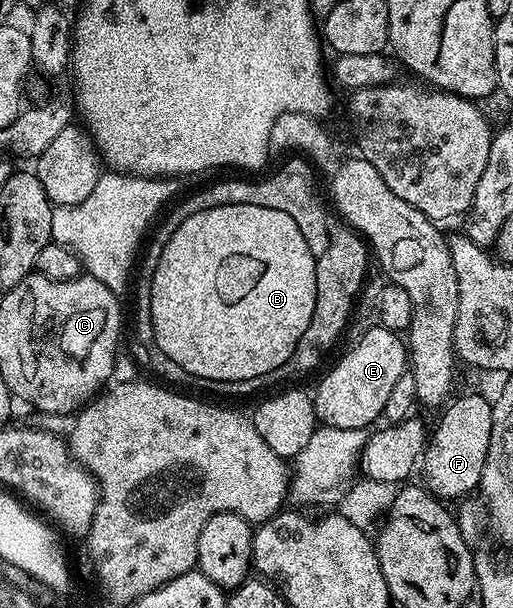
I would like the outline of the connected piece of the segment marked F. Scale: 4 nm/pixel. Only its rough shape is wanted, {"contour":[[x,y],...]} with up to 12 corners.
{"contour":[[479,393],[442,410],[421,458],[440,499],[479,489],[493,435]]}

